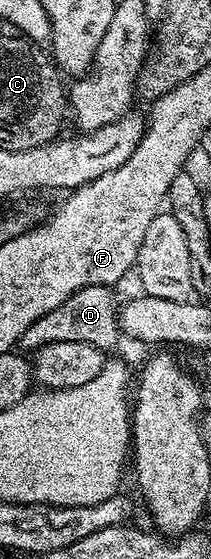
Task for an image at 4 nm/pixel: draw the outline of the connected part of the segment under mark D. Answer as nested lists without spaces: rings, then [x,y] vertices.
[[[106,284],[85,286],[77,290],[77,294],[65,298],[57,310],[49,310],[49,314],[37,318],[37,322],[33,322],[33,326],[21,334],[18,347],[38,350],[53,342],[89,342],[89,346],[110,350],[121,340],[117,302],[115,304],[115,296],[111,292],[114,291]]]

